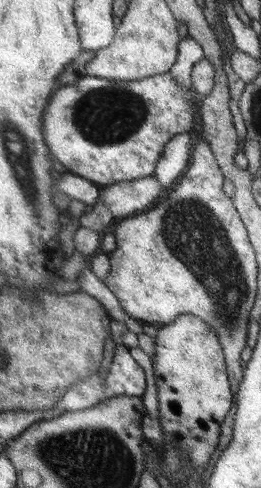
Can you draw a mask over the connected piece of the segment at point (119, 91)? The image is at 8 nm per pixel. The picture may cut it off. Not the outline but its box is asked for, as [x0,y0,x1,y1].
[45,72,192,187]

